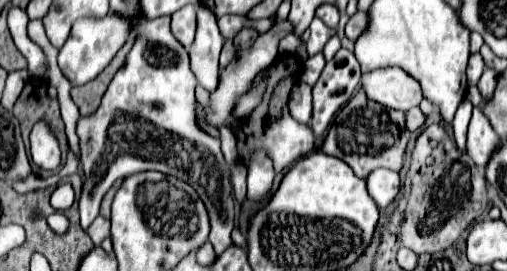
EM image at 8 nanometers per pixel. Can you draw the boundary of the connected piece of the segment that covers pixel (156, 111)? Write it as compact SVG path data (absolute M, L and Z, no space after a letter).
M142 17L136 19L134 25L136 31L136 43L132 51L126 57L124 67L114 75L112 83L108 85L108 91L102 97L102 103L98 111L90 117L80 117L78 121L78 137L80 137L80 163L86 173L86 181L82 185L80 195L80 221L82 229L88 231L90 223L98 217L100 201L106 195L106 191L112 187L112 183L118 177L128 177L140 171L160 171L166 175L174 175L186 183L190 183L200 199L204 201L208 215L210 215L210 243L216 251L216 255L222 255L230 245L230 233L234 227L234 201L230 197L230 175L226 161L220 151L220 141L198 125L198 103L196 103L196 75L192 75L190 63L188 63L188 51L186 47L172 35L170 31L170 17L160 17L146 21Z

